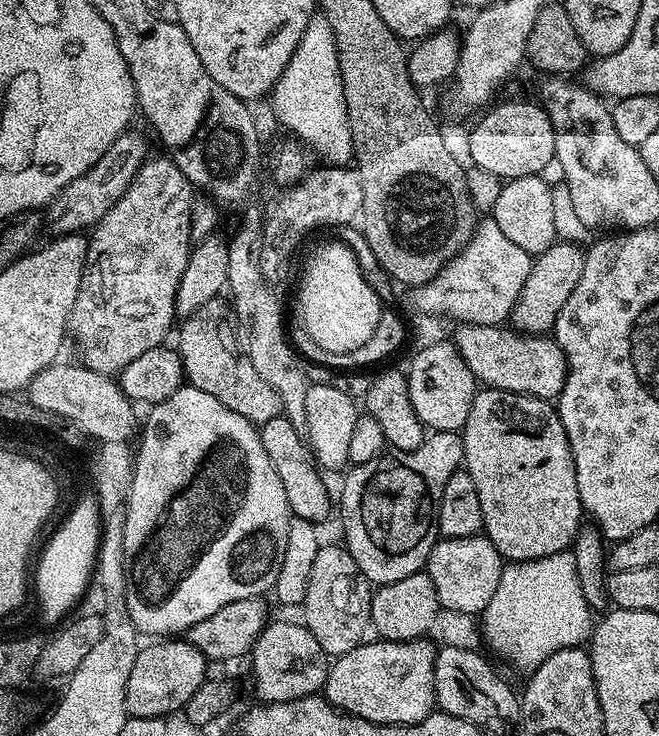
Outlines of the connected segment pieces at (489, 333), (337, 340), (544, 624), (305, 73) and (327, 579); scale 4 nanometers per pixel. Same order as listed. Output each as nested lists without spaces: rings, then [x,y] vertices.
[[[460,324],[457,327],[454,343],[462,354],[466,366],[476,375],[481,385],[507,392],[517,392],[523,396],[537,396],[539,400],[555,401],[564,388],[568,377],[568,359],[566,354],[556,345],[555,339],[544,334],[525,334],[508,326],[478,326],[477,324]]]
[[[324,244],[308,260],[300,280],[299,323],[322,346],[334,354],[358,350],[374,334],[382,311],[380,296],[360,273],[356,256],[344,244]]]
[[[567,551],[550,554],[546,558],[537,560],[505,563],[502,578],[498,578],[498,590],[494,590],[494,598],[490,598],[479,620],[485,642],[502,659],[509,660],[516,668],[521,668],[524,674],[530,674],[535,668],[542,666],[542,662],[546,662],[550,654],[583,645],[589,639],[590,629],[594,624],[594,614],[586,606],[586,598],[582,598],[578,570],[574,566],[571,551]]]
[[[315,12],[306,30],[270,93],[275,118],[294,132],[313,153],[324,156],[332,166],[349,165],[354,158],[349,114],[346,112],[345,91],[338,66],[337,48],[330,22],[321,12]]]
[[[321,543],[318,555],[314,558],[314,567],[310,570],[310,582],[306,584],[306,598],[302,605],[304,627],[314,634],[318,646],[322,646],[330,658],[346,654],[365,643],[372,622],[374,591],[362,570],[358,570],[358,562],[354,562],[347,547],[337,544]]]

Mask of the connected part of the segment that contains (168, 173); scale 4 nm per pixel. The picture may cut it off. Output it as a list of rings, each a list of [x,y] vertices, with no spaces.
[[[167,155],[155,156],[145,160],[136,177],[130,182],[126,194],[122,194],[122,198],[118,198],[118,202],[114,202],[114,206],[110,206],[108,213],[94,225],[90,232],[88,261],[82,274],[82,286],[78,286],[78,298],[74,302],[70,332],[71,335],[76,335],[76,344],[80,347],[81,357],[79,356],[79,359],[84,367],[101,372],[103,376],[115,377],[126,366],[130,366],[130,362],[134,362],[134,358],[146,354],[146,350],[154,350],[165,343],[164,335],[167,334],[168,327],[171,326],[172,320],[174,321],[176,316],[178,282],[182,282],[182,270],[186,270],[188,255],[192,253],[194,247],[190,238],[190,206],[194,199],[192,184],[186,178],[186,174],[182,174],[182,170],[178,170],[178,166]]]

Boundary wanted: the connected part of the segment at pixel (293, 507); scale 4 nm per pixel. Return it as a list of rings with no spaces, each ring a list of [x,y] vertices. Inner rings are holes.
[[[281,414],[270,418],[270,422],[259,425],[260,441],[266,450],[266,458],[274,466],[278,479],[282,482],[282,490],[286,490],[286,502],[293,516],[306,518],[313,522],[321,522],[334,512],[334,496],[328,493],[324,485],[325,477],[313,459],[305,437],[290,422],[287,416]]]

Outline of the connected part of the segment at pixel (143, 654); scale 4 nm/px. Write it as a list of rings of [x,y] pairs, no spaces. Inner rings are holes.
[[[160,638],[155,642],[148,642],[139,649],[134,666],[131,667],[130,678],[126,681],[126,710],[129,716],[138,718],[171,717],[171,712],[179,713],[190,702],[194,690],[202,686],[206,679],[206,666],[208,661],[204,655],[188,643],[184,638]]]

